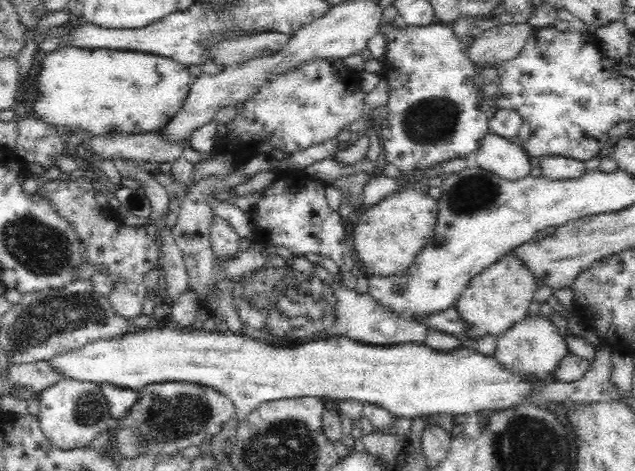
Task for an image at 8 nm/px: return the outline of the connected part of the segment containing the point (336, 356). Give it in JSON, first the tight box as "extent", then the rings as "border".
{"extent":[46,325,538,422],"border":[[[151,325],[138,333],[128,333],[119,339],[102,339],[78,349],[58,350],[46,362],[57,375],[65,379],[99,385],[112,384],[137,392],[148,385],[166,381],[210,386],[234,402],[235,416],[240,422],[265,401],[310,396],[336,399],[338,403],[350,399],[378,405],[385,407],[396,417],[411,420],[439,413],[466,414],[474,418],[480,414],[524,403],[523,399],[538,387],[536,381],[521,379],[521,375],[506,371],[493,357],[466,346],[452,351],[434,351],[423,343],[380,346],[358,343],[349,337],[330,337],[326,338],[326,341],[306,342],[306,345],[288,349],[277,345],[264,345],[261,341],[245,335],[234,335],[229,331],[210,332],[192,328],[182,330],[180,326],[174,329],[152,329]]]}

